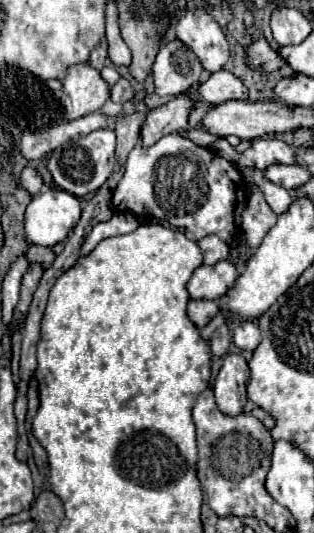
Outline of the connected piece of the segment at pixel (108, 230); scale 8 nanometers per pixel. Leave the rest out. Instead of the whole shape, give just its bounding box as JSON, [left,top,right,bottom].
[79,212,139,258]

